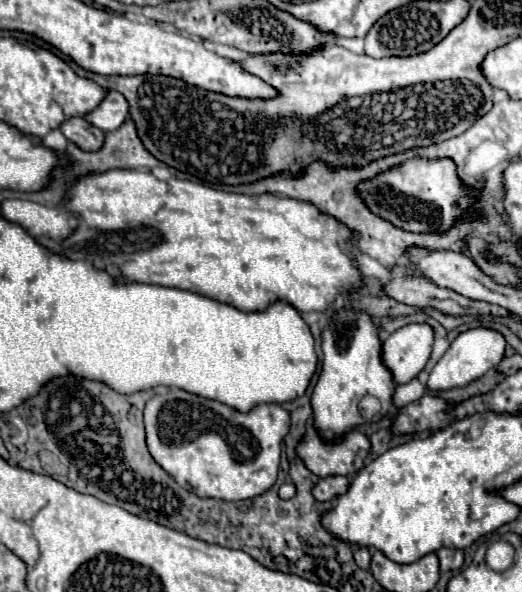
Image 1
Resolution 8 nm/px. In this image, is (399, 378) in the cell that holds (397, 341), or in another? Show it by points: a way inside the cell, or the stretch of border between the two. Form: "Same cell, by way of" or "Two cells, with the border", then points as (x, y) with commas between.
Same cell, by way of (396, 365)

